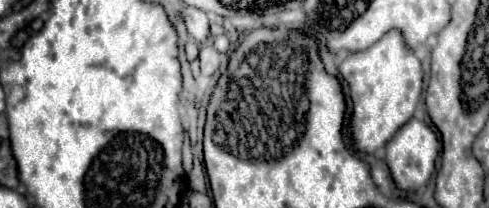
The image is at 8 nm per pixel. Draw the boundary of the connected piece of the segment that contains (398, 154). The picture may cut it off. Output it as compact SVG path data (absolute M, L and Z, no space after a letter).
M411 118L407 124L399 128L399 132L387 142L387 164L391 168L391 176L401 190L417 190L427 184L435 170L435 158L439 154L437 134L421 120Z

